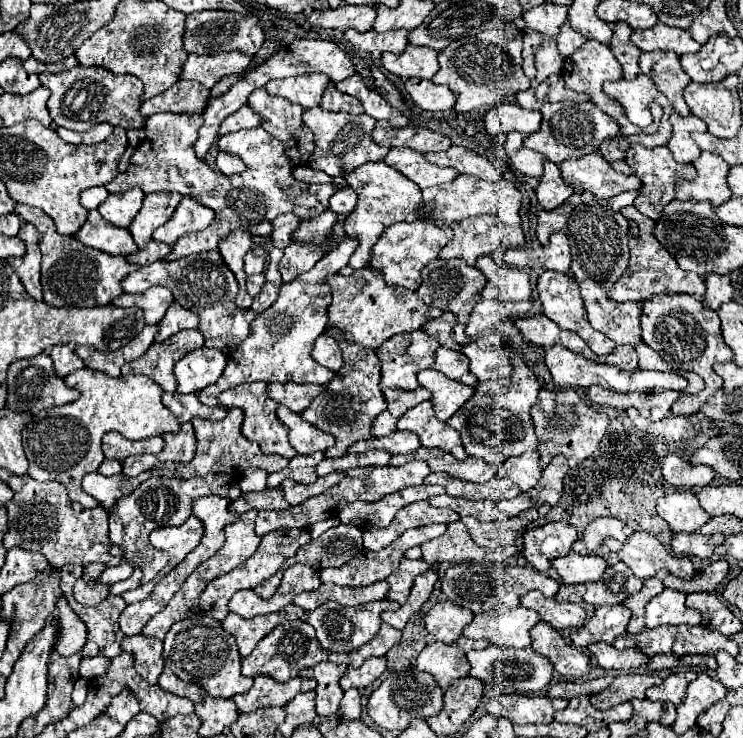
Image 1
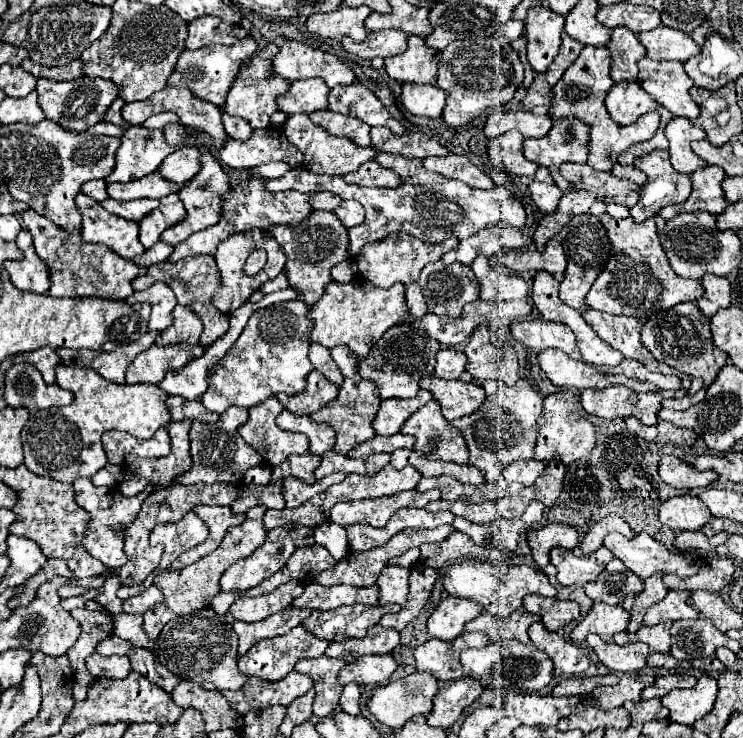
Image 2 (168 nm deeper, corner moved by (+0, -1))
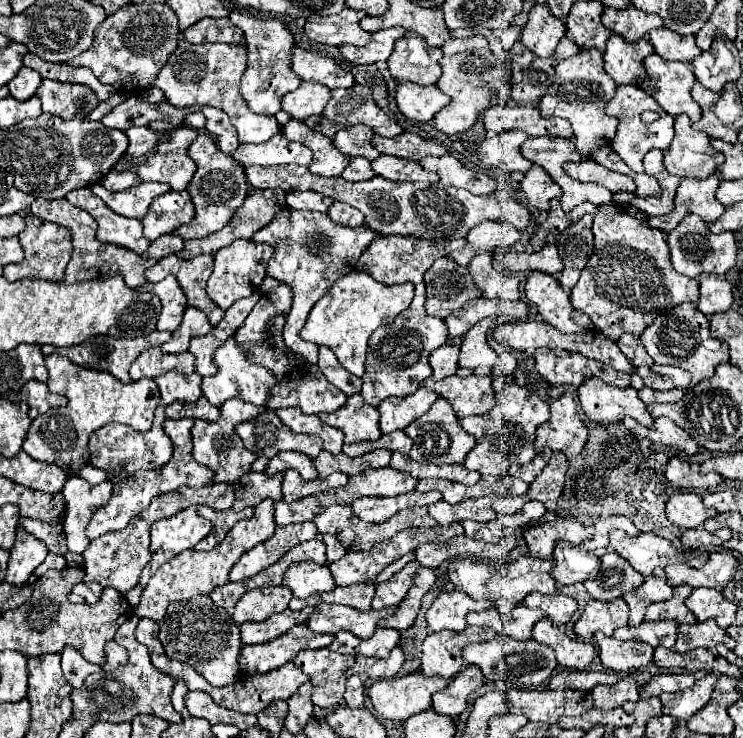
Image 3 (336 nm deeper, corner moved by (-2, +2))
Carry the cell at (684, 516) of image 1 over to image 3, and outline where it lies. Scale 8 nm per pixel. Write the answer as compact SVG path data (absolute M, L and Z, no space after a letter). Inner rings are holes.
M684 492L670 496L670 500L666 502L666 514L674 526L678 526L680 530L688 530L700 526L708 518L714 518L716 510L706 508L698 494Z

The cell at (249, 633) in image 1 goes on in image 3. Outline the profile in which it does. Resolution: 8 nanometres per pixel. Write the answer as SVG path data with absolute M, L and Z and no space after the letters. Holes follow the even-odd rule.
M302 608L300 612L292 612L292 610L284 610L280 614L274 614L262 622L248 622L240 626L240 638L244 644L262 644L262 642L270 642L278 636L282 636L284 632L288 632L290 628L304 624L308 620L308 616L312 614L312 608Z

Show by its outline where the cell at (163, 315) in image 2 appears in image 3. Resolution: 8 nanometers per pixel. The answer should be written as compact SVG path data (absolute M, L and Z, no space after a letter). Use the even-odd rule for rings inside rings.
M166 276L162 282L158 284L146 284L144 288L148 288L150 292L158 294L162 300L162 314L158 318L158 330L168 330L174 332L180 322L182 322L182 314L186 310L186 296L184 290L180 288L178 280L174 276Z

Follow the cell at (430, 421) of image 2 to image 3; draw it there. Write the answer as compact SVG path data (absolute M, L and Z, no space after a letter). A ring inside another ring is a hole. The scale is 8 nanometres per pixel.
M438 398L432 408L422 414L416 422L412 422L410 426L406 426L404 430L412 440L414 440L414 446L410 450L410 458L414 462L436 462L436 464L462 464L466 454L474 448L476 440L466 432L462 430L462 426L458 424L458 418L452 410L452 406L444 400L444 398Z

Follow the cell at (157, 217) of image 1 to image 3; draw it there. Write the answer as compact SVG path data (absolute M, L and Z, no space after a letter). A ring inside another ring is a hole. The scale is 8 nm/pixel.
M170 190L156 198L146 216L142 218L144 224L144 236L148 240L156 240L158 236L174 232L180 224L186 224L194 218L194 204L190 194Z

